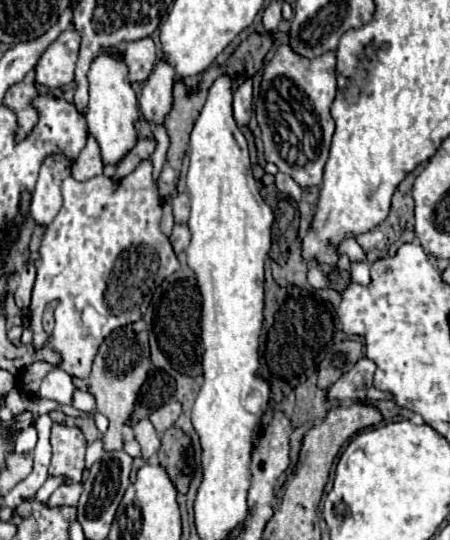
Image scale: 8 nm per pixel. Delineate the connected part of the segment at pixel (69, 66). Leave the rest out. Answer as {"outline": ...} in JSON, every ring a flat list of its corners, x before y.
{"outline":[[67,28,63,34,59,34,59,38,41,54,35,66,35,80,51,90,73,82,79,42,81,36,73,28]]}

